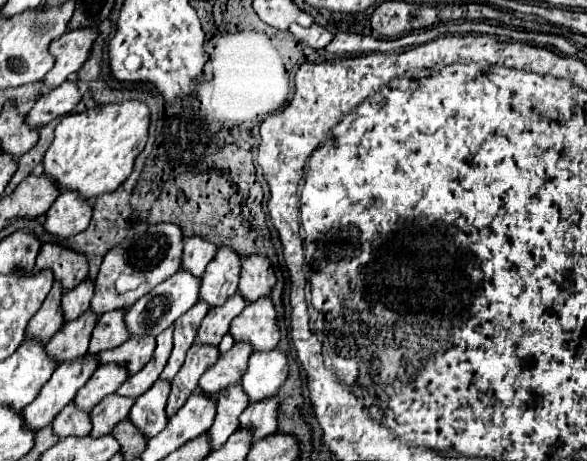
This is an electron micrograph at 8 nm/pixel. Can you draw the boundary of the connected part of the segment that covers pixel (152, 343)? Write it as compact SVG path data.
M128 339L120 347L98 353L96 361L98 365L106 365L106 363L122 365L128 371L128 375L134 375L150 361L154 347L156 347L156 339Z

